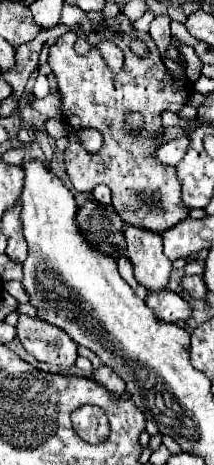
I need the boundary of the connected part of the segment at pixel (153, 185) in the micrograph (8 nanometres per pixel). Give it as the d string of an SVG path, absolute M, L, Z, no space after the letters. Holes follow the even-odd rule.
M97 29L87 35L87 41L99 43L103 39L113 41L123 53L125 63L119 73L113 73L103 61L99 49L91 49L87 55L77 55L73 45L77 41L75 33L67 33L55 41L49 49L47 63L53 69L53 75L59 83L61 93L61 119L69 127L69 147L65 149L65 169L73 183L73 187L81 193L87 193L99 183L105 183L113 195L113 207L127 225L143 227L147 231L165 233L169 227L175 227L179 221L189 217L189 209L181 199L181 183L177 179L175 167L159 163L155 151L161 145L161 135L165 127L161 123L163 111L179 113L183 105L187 105L191 83L189 79L173 79L161 59L161 53L151 39L149 33L131 31L131 33L115 33L109 29ZM131 39L143 39L149 47L147 57L137 57L131 53ZM129 111L137 111L145 119L145 131L137 137L129 137L123 133L123 121ZM95 127L103 135L103 145L97 153L87 153L77 141L77 133L83 129Z

